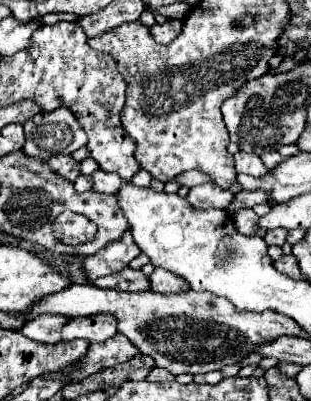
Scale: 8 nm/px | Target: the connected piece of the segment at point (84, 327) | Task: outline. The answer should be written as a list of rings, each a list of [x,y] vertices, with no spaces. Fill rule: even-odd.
[[[99,316],[99,318],[75,318],[69,320],[61,330],[61,340],[71,342],[83,338],[87,342],[105,342],[117,334],[115,318]]]

